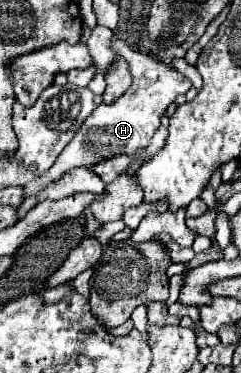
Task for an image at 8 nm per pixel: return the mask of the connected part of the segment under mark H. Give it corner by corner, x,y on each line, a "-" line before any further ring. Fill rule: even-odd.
113,39
112,47
117,55
124,56
128,60
128,70
132,74
132,86
128,88
128,94
118,98
112,104
98,104
96,110
82,122
78,134
72,138
72,142
62,150
58,160
50,170
46,170
40,178
28,182
24,186
24,198
42,190
58,178
62,178
66,172
84,166
90,168
94,162
102,162
106,158
118,156
118,154
134,154
138,148
148,146
154,130
160,126
160,114
180,96
186,94
192,86
188,78
178,74
172,66
164,62
156,62
152,56
142,54
138,50
132,50
127,43
119,39

